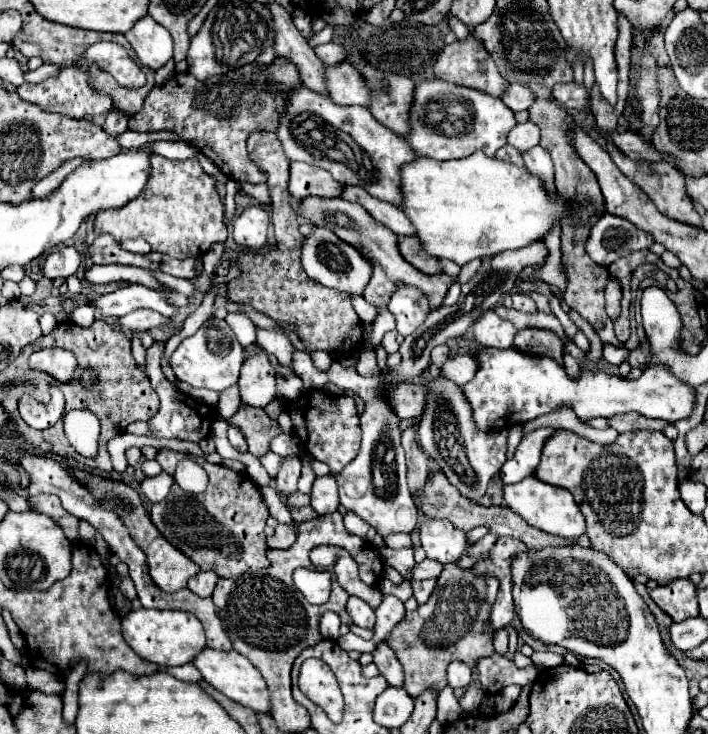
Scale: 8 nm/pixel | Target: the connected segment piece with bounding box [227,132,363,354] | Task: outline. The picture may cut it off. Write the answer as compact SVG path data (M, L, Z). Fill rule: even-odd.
M253 132L247 140L247 150L251 160L267 174L267 186L271 192L273 208L271 222L275 226L277 246L265 254L239 252L241 274L227 284L229 300L251 304L255 310L267 314L273 320L289 322L297 326L297 334L307 350L333 350L339 354L357 352L359 336L363 332L361 320L351 306L351 298L333 288L325 288L315 280L305 276L301 268L301 242L299 224L295 222L295 210L289 202L289 160L281 148L281 142L271 132Z

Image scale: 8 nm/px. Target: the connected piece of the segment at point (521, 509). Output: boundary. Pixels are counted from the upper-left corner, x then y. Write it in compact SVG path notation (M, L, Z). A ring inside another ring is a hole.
M529 476L517 484L507 484L503 488L503 492L505 492L505 504L515 514L519 514L529 526L543 530L547 534L563 536L563 538L577 538L581 534L585 534L585 518L583 518L579 506L575 504L571 492L567 492L565 488L545 484L545 482L537 480L535 476Z

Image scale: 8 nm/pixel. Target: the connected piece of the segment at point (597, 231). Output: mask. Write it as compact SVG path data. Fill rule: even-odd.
M603 214L591 228L589 240L585 244L585 252L597 264L613 264L621 256L627 256L635 250L645 250L653 244L653 236L647 236L629 220Z

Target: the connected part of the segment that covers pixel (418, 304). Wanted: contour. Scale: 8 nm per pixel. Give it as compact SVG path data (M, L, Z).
M401 286L389 302L389 312L397 320L397 332L407 336L407 334L415 332L427 318L427 314L429 314L427 298L423 298L421 292L415 288Z

